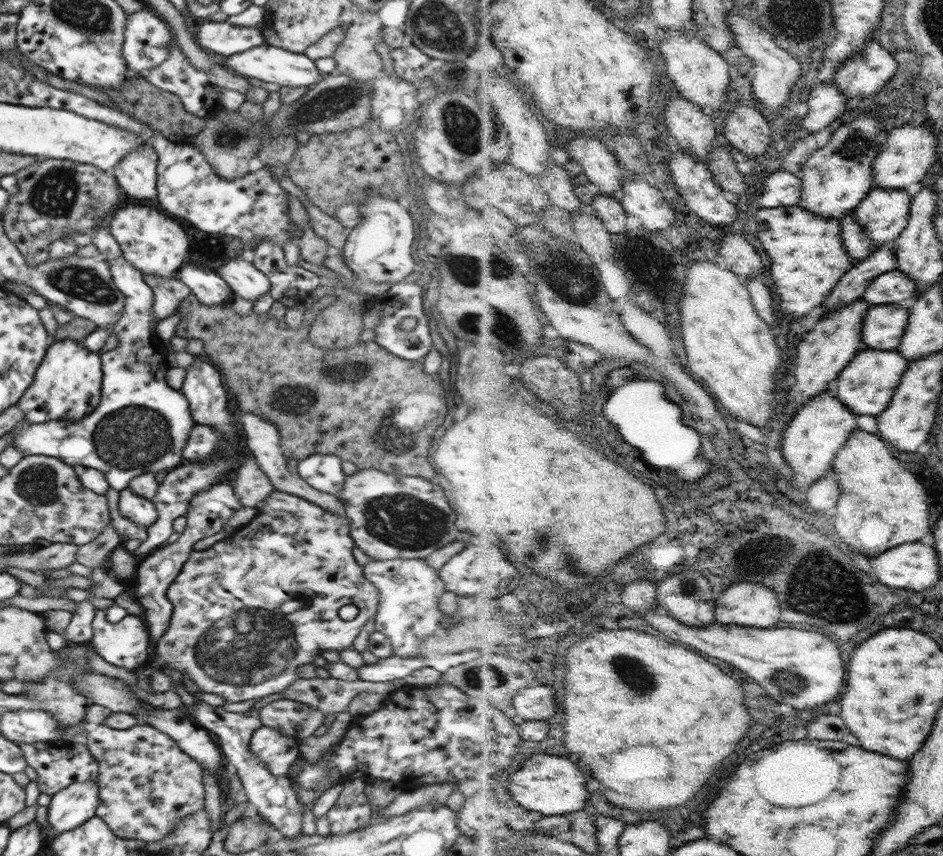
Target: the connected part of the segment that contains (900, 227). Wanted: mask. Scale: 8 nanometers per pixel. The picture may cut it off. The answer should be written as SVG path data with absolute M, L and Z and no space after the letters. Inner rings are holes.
M876 186L855 211L858 222L876 245L893 246L910 224L914 198L900 188Z

